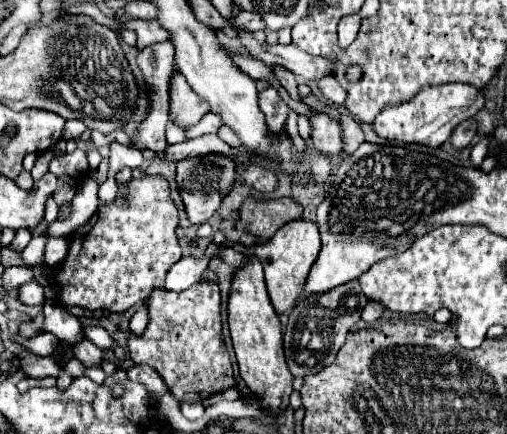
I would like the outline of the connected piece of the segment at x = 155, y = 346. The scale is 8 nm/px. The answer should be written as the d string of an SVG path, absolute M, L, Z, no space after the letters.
M199 281L193 287L173 293L155 291L149 305L149 325L141 337L129 335L129 353L133 363L151 365L167 383L177 401L189 401L201 393L201 401L213 393L235 387L229 353L223 345L221 293L211 281Z

